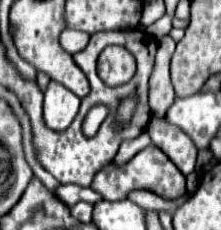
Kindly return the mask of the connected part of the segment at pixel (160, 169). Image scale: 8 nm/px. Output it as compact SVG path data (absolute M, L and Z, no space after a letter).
M150 145L150 147L142 149L138 155L134 155L124 165L110 163L110 165L102 167L102 171L98 171L96 177L94 177L94 181L92 181L92 189L96 193L100 193L102 199L106 199L106 201L122 201L134 189L150 191L150 193L154 193L154 195L158 195L162 199L176 199L176 197L180 197L180 195L186 193L186 177L168 159L168 155L164 155L160 149L156 149L154 145Z

